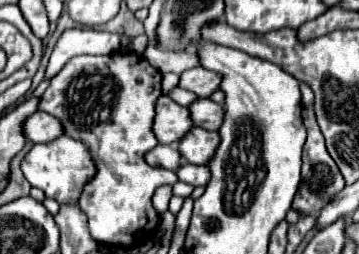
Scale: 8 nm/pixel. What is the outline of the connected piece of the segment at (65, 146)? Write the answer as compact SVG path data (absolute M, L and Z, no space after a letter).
M56 137L54 141L46 145L34 145L20 163L24 177L32 187L38 187L46 193L46 197L56 199L58 203L76 203L82 187L86 181L96 173L94 163L90 159L90 153L80 141L74 141L70 137Z

